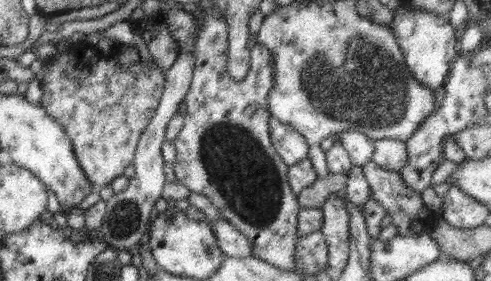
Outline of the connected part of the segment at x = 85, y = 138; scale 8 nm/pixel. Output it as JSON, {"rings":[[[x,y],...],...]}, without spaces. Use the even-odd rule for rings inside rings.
{"rings":[[[78,44],[67,52],[58,51],[45,63],[47,76],[41,82],[43,94],[39,104],[63,127],[65,134],[71,139],[75,158],[85,172],[85,177],[96,186],[105,187],[111,184],[117,177],[123,176],[125,168],[134,166],[134,154],[139,139],[160,103],[165,74],[154,61],[149,66],[140,60],[122,70],[119,63],[109,57],[107,46],[96,49]]]}

